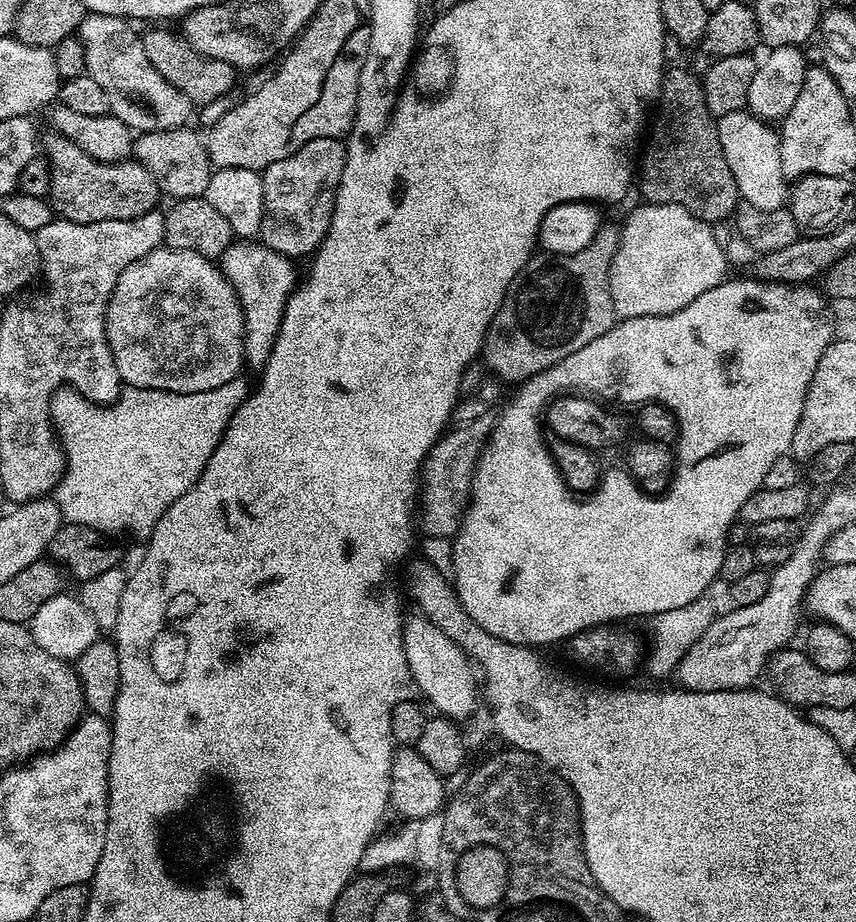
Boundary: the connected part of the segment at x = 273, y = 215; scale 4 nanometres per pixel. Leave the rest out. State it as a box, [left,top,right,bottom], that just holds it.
[259,136,347,258]

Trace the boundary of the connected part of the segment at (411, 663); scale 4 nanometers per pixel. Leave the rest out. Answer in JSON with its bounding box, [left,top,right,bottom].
[404,614,478,722]

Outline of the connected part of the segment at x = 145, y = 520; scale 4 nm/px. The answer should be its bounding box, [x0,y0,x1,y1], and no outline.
[48,378,250,538]

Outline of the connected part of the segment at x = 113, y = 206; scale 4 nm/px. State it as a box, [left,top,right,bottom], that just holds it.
[42,131,162,224]

